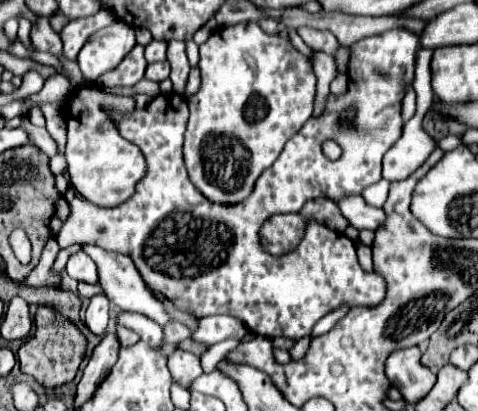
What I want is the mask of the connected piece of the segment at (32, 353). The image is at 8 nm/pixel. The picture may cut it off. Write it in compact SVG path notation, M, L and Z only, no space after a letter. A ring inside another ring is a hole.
M40 306L36 312L36 332L30 340L26 340L26 344L20 346L16 356L20 362L20 370L24 374L32 376L38 384L46 388L52 388L52 386L62 386L76 376L86 346L88 342L84 334L76 328L76 324L72 324L68 318L64 318L60 312L52 308Z

